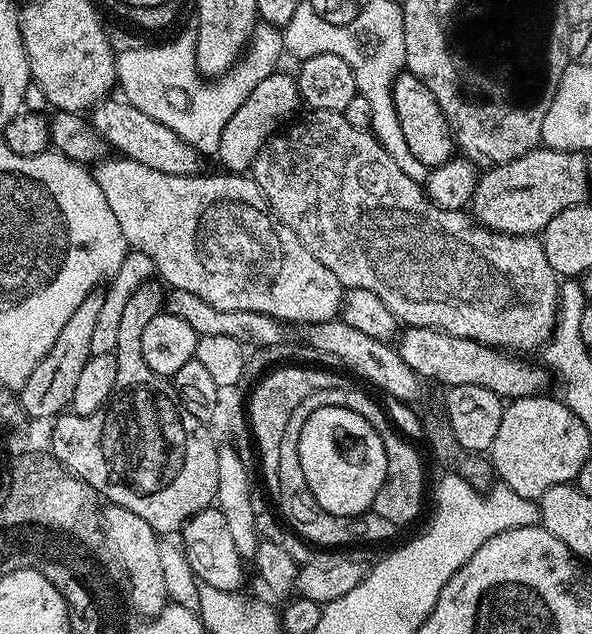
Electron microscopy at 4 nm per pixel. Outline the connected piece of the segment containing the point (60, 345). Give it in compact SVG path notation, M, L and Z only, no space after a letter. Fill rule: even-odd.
M101 291L88 293L84 302L80 302L80 306L72 312L72 318L64 322L60 334L56 334L56 342L52 342L52 350L48 350L48 354L40 358L36 370L28 374L28 382L24 382L24 386L20 389L20 401L31 421L46 419L49 421L70 408L70 399L76 390L76 382L84 370L84 362L88 362L90 357L92 334L103 306L104 295Z

